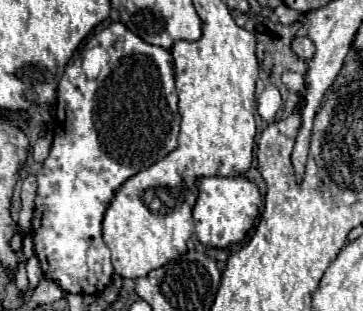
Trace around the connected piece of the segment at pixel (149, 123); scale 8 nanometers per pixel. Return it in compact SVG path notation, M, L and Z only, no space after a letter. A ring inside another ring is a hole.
M120 21L96 33L86 47L94 45L106 47L110 51L110 61L100 73L100 77L94 81L84 81L80 75L82 55L72 57L72 61L66 65L66 71L58 85L52 149L46 161L42 163L40 173L36 175L38 195L32 217L32 237L36 257L42 265L42 273L54 283L58 283L64 291L82 295L94 295L96 291L100 293L112 281L114 275L110 263L110 249L102 241L102 217L106 205L112 201L116 189L128 177L154 165L178 147L180 129L178 93L174 89L174 63L170 51L144 43ZM156 55L166 55L166 61L156 59Z

